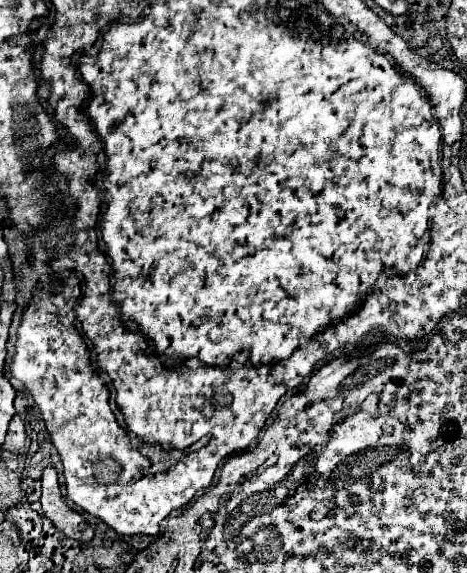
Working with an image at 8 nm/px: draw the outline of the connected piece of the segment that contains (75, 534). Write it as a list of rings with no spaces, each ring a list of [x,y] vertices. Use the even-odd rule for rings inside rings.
[[[44,468],[42,476],[42,508],[46,516],[54,522],[54,526],[64,532],[68,538],[80,540],[80,542],[90,542],[94,538],[94,530],[90,524],[86,524],[84,516],[72,510],[60,492],[58,484],[58,474],[54,468]]]

